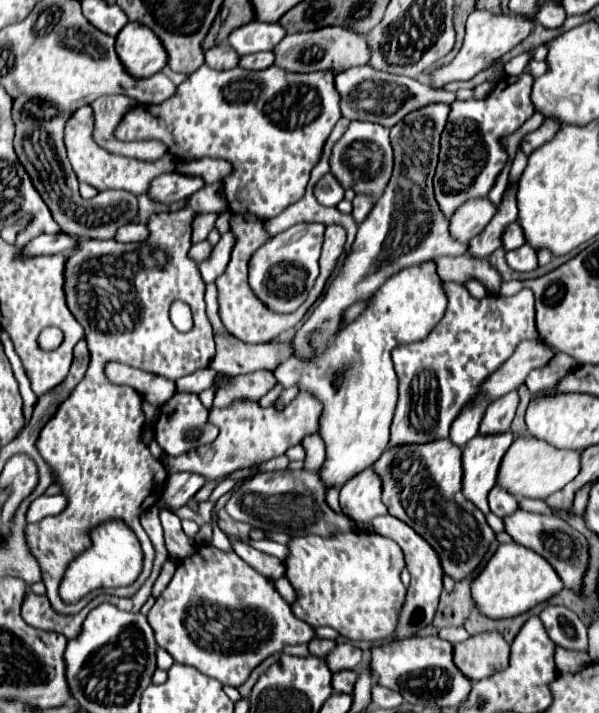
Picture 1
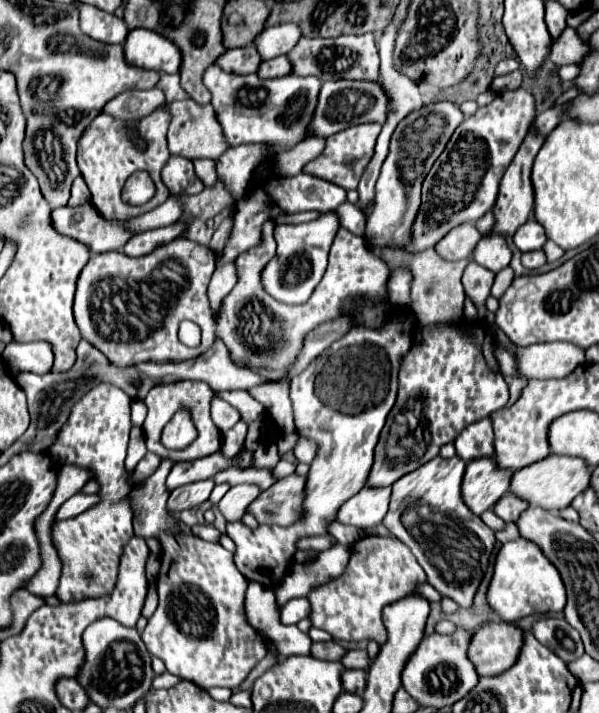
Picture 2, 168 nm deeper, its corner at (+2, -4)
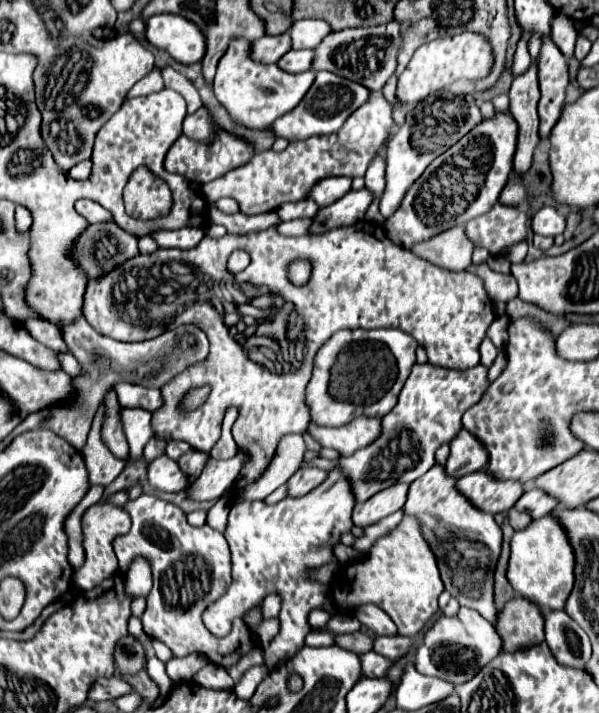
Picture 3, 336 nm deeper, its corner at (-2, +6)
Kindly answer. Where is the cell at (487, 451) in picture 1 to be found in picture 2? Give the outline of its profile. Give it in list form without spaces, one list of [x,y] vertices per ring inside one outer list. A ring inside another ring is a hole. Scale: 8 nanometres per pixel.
[[[477,458],[469,462],[463,476],[463,502],[479,516],[489,510],[509,488],[511,474],[495,466],[495,458]]]

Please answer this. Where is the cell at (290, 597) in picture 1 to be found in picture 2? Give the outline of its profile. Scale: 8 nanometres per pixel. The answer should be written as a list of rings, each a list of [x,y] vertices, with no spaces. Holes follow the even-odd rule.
[[[293,598],[281,608],[281,624],[297,624],[299,620],[309,616],[309,600]]]

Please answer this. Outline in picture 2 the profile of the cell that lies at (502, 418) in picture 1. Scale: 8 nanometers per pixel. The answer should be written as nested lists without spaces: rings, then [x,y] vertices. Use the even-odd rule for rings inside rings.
[[[483,418],[483,422],[473,422],[455,438],[457,456],[463,458],[465,462],[481,456],[493,456],[495,454],[493,440],[495,434],[491,430],[491,418]]]

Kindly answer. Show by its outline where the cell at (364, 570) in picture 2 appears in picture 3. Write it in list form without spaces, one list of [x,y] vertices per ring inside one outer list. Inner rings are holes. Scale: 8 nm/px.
[[[405,516],[395,530],[373,544],[367,558],[345,566],[343,574],[339,574],[339,582],[333,584],[335,604],[341,612],[351,612],[357,604],[373,602],[391,616],[401,636],[415,636],[427,624],[439,610],[437,598],[441,592],[443,582],[435,554],[427,540],[423,540],[421,524],[415,516]]]

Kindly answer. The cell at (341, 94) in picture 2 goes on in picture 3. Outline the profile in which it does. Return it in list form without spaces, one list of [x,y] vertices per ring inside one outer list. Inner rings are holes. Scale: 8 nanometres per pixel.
[[[317,72],[315,82],[307,92],[307,96],[291,112],[287,112],[287,116],[275,120],[275,132],[279,138],[287,138],[287,140],[305,140],[317,134],[337,132],[343,126],[343,122],[349,118],[349,114],[367,102],[369,94],[371,92],[357,82],[345,80],[331,72]]]

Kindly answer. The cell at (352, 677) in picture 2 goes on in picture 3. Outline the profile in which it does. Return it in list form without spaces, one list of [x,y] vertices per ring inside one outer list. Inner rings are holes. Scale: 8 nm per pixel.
[[[367,652],[361,654],[361,664],[363,664],[363,674],[369,678],[383,678],[387,676],[387,668],[391,668],[391,660],[385,656],[379,656],[377,652]]]

